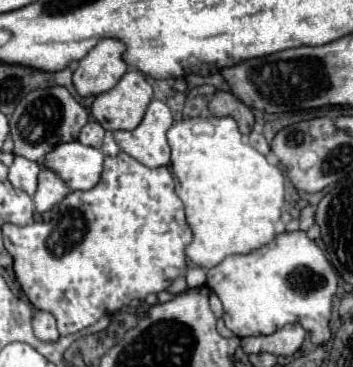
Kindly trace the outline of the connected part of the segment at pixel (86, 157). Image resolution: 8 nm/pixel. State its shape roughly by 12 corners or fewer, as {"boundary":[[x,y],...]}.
{"boundary":[[72,140],[50,150],[42,164],[70,190],[100,180],[104,154]]}

